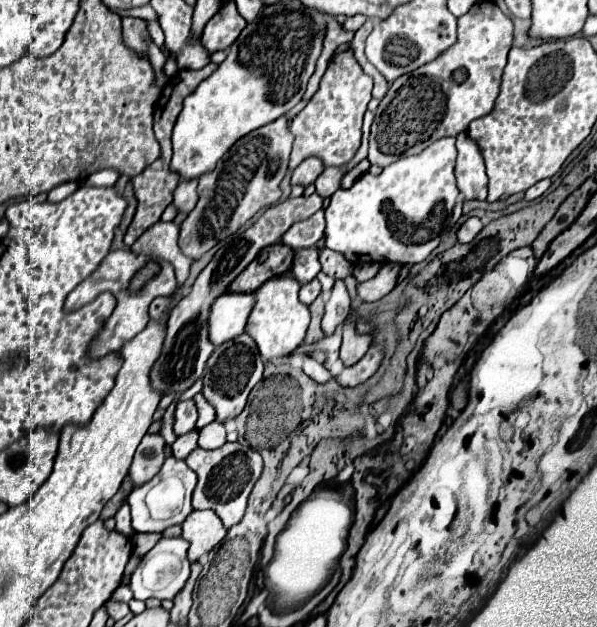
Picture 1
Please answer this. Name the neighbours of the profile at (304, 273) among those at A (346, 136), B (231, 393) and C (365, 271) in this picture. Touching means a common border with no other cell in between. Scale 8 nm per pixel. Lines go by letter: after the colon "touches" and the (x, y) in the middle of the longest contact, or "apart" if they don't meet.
A: apart
B: apart
C: apart

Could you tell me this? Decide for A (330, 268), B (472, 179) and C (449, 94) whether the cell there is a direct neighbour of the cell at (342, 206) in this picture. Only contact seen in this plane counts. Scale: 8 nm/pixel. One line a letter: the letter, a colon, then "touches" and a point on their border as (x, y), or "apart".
A: touches (340, 255)
B: touches (454, 168)
C: touches (421, 151)

